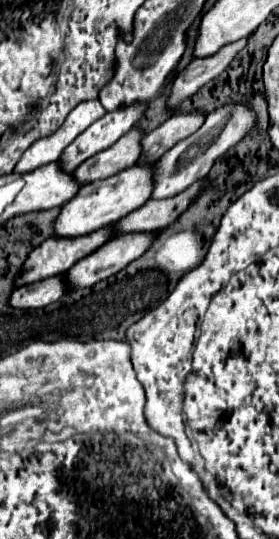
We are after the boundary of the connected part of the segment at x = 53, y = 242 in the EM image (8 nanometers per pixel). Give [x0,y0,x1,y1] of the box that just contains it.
[16,225,114,287]

